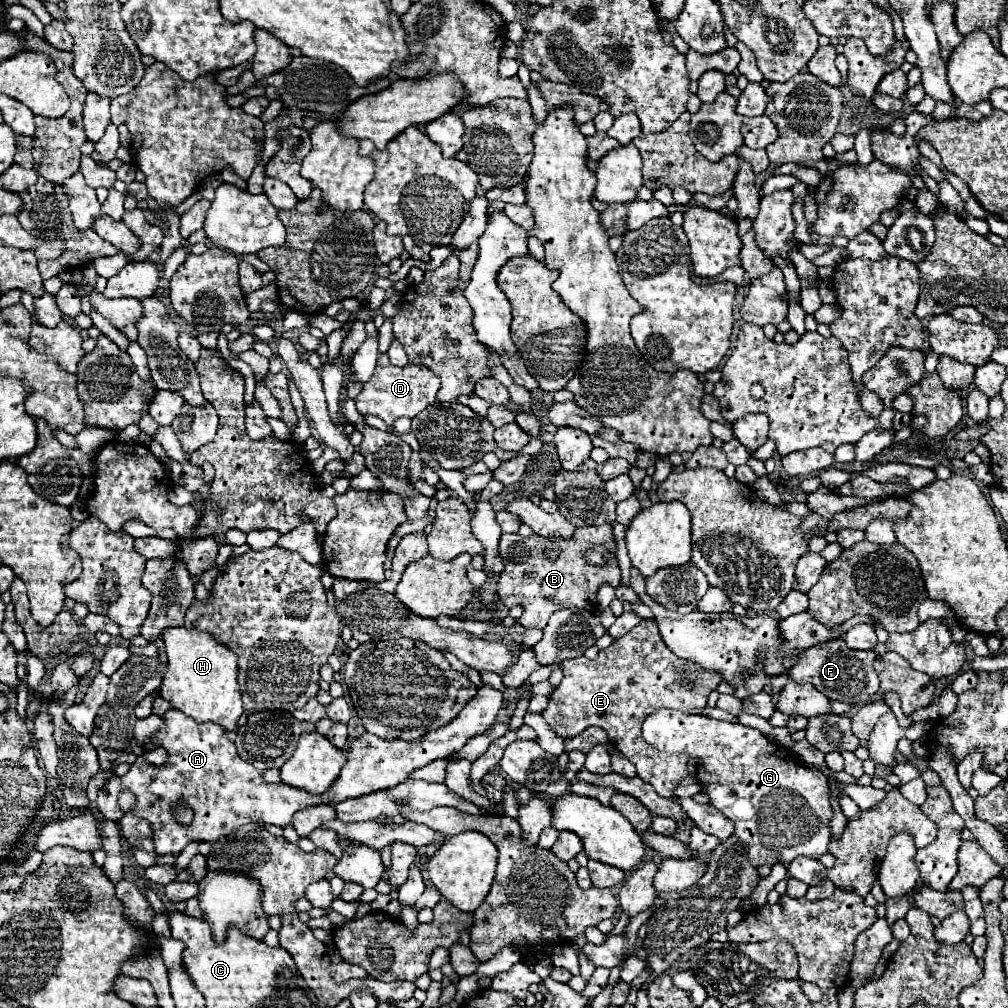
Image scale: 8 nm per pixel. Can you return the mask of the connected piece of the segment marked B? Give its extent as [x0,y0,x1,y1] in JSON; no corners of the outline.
[499,524,621,628]

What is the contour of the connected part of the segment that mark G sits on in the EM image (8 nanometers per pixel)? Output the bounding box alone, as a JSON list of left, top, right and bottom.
[643,710,833,868]

